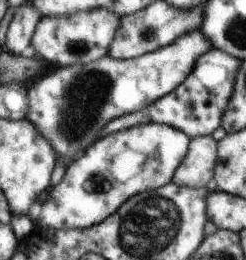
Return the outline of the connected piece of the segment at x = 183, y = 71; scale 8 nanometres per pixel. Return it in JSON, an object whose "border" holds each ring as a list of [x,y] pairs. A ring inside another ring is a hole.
{"border":[[[198,30],[178,37],[168,47],[157,49],[137,58],[114,59],[114,57],[107,55],[84,65],[48,67],[43,74],[27,86],[26,119],[39,129],[40,135],[56,151],[57,161],[63,163],[67,168],[74,161],[80,159],[88,147],[94,145],[101,138],[100,131],[110,121],[118,119],[118,116],[122,117],[140,111],[174,91],[174,88],[178,87],[190,75],[198,57],[212,48],[210,41],[204,37],[204,33]]]}

